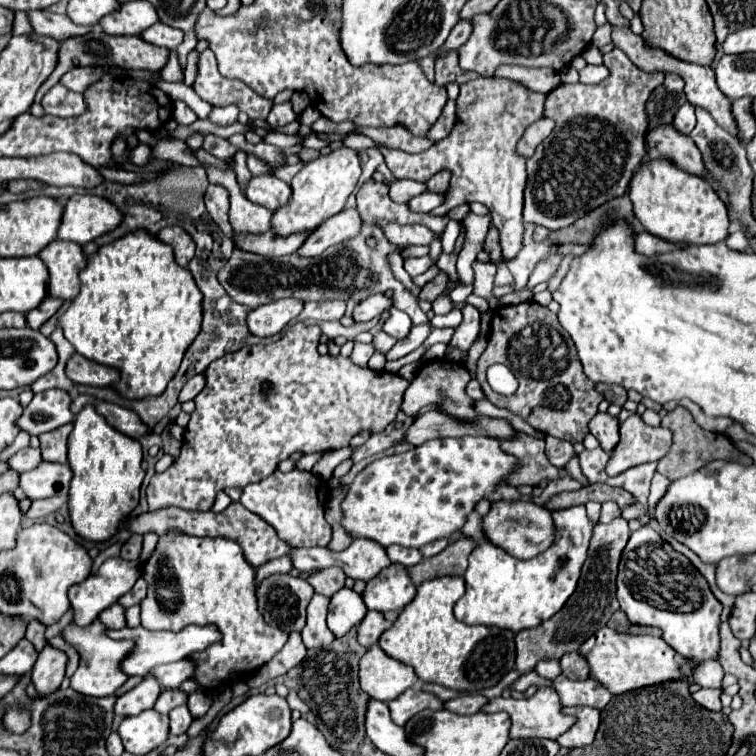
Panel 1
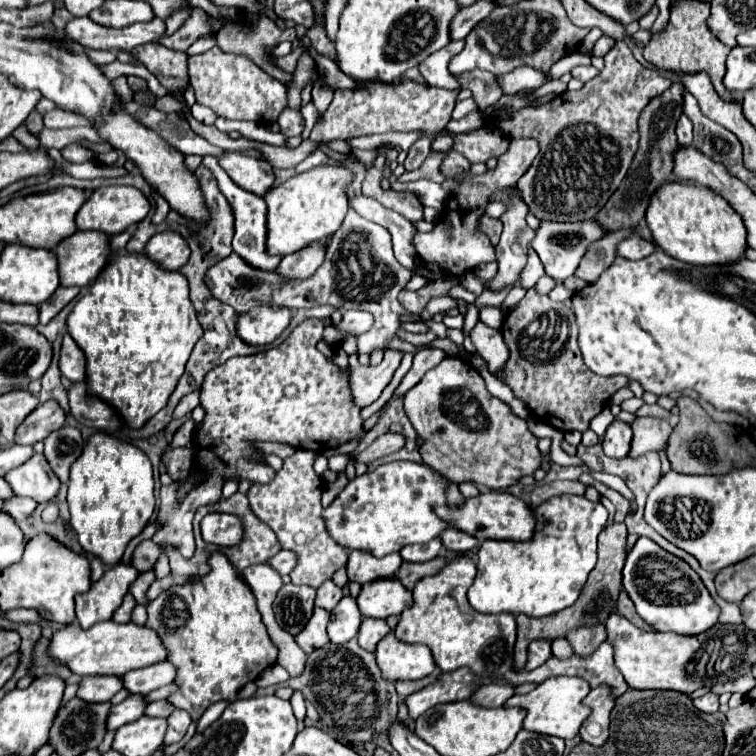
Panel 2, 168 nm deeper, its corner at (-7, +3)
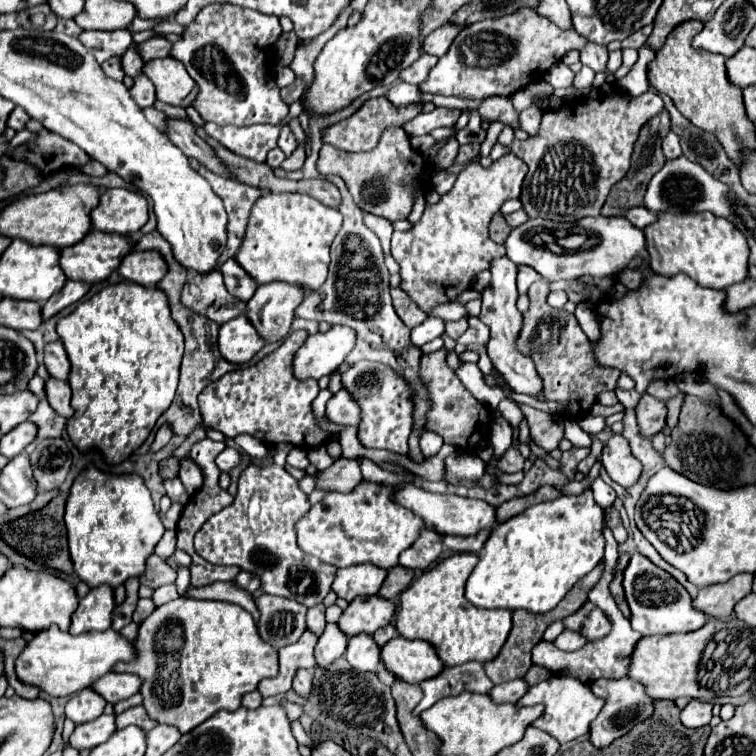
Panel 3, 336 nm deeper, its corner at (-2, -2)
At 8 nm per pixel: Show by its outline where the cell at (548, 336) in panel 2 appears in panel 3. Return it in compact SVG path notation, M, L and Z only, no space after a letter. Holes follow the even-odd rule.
M539 280L529 288L529 310L523 314L523 328L519 332L517 338L517 348L521 350L521 354L529 354L531 360L535 362L535 368L543 380L543 390L539 394L541 402L557 402L559 404L559 412L569 418L569 420L581 420L585 418L593 404L597 402L597 396L605 390L615 390L617 388L617 380L619 380L619 372L611 372L611 368L595 368L595 364L591 364L591 342L585 336L585 332L581 330L581 326L577 324L575 316L569 314L567 310L557 310L551 308L547 304L547 294L549 294L549 282L547 280Z

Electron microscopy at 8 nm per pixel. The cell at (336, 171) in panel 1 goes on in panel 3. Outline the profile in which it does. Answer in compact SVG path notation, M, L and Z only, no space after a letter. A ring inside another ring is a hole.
M267 192L253 204L247 232L235 260L257 280L257 284L285 280L315 290L327 278L329 248L341 222L339 210L321 204L309 194Z

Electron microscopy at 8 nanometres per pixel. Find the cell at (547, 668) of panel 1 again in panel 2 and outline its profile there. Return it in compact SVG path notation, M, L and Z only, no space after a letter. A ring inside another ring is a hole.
M554 639L554 643L552 643L552 655L566 659L566 657L572 655L572 645L566 639Z

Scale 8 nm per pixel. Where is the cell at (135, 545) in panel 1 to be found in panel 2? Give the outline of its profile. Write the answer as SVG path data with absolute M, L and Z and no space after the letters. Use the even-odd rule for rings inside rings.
M142 541L136 551L134 551L134 559L132 559L132 565L144 573L144 571L152 571L156 561L160 557L160 547L154 543L154 541Z

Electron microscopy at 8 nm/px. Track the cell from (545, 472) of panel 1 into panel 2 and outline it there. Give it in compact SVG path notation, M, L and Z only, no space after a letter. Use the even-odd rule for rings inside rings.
M444 357L440 365L430 369L422 381L404 395L404 409L418 435L424 439L424 445L420 447L424 463L452 483L470 481L476 485L482 483L490 489L508 489L518 483L522 475L532 475L540 467L538 439L528 431L526 421L512 415L506 403L490 395L482 375L460 357Z

